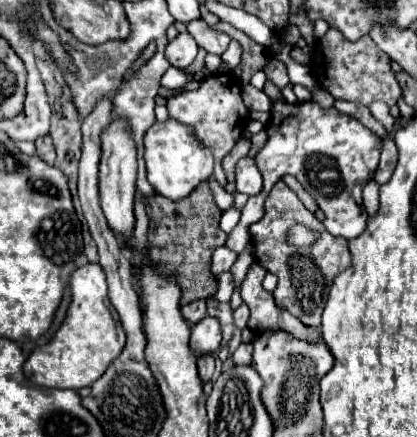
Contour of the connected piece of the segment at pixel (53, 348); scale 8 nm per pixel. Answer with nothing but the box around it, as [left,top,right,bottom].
[24,264,126,390]

